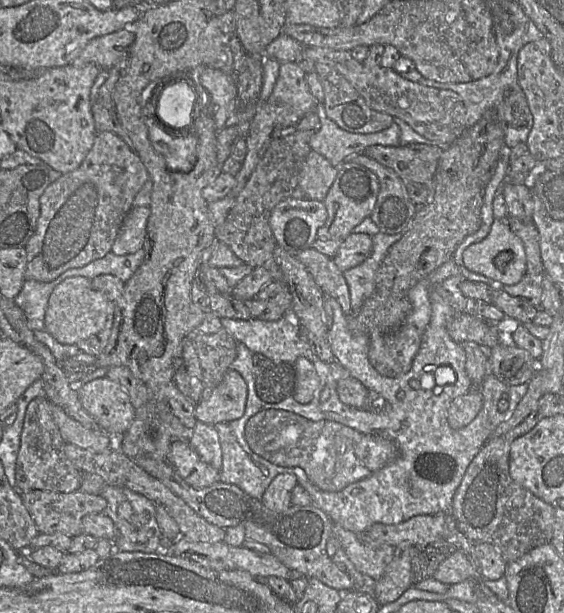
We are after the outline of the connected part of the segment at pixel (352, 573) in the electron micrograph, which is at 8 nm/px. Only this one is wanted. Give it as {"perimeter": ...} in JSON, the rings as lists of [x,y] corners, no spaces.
{"perimeter":[[[149,458],[131,459],[150,476],[159,480],[175,495],[188,504],[199,516],[219,528],[243,525],[245,540],[266,545],[273,556],[294,575],[316,578],[340,592],[373,592],[376,580],[358,571],[350,561],[340,542],[332,535],[333,522],[316,506],[290,506],[283,512],[266,508],[262,501],[246,494],[234,484],[216,482],[205,488],[193,488],[175,471],[168,461]]]}

